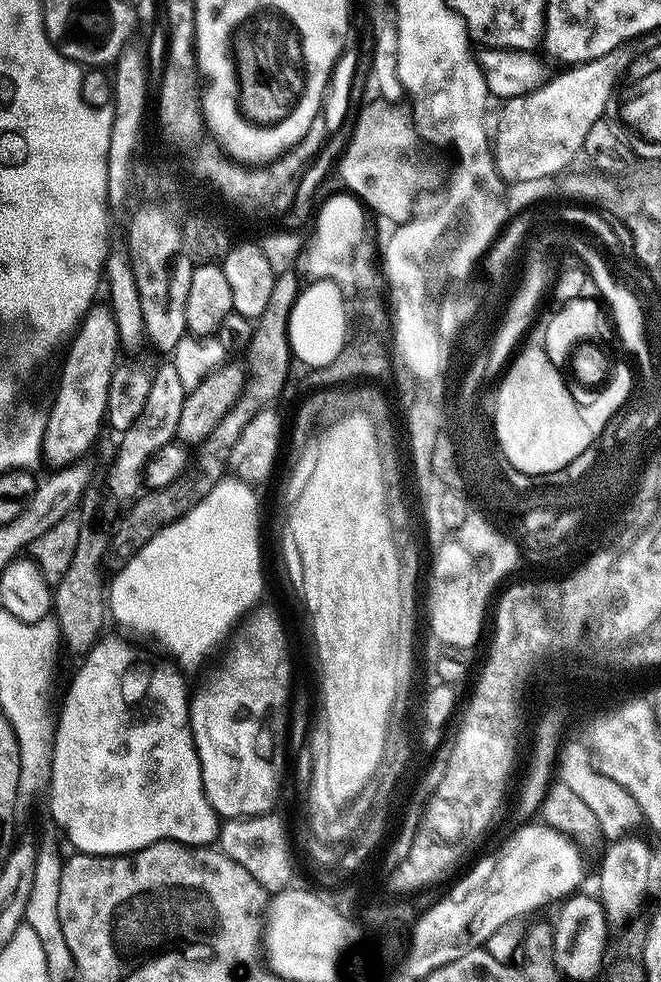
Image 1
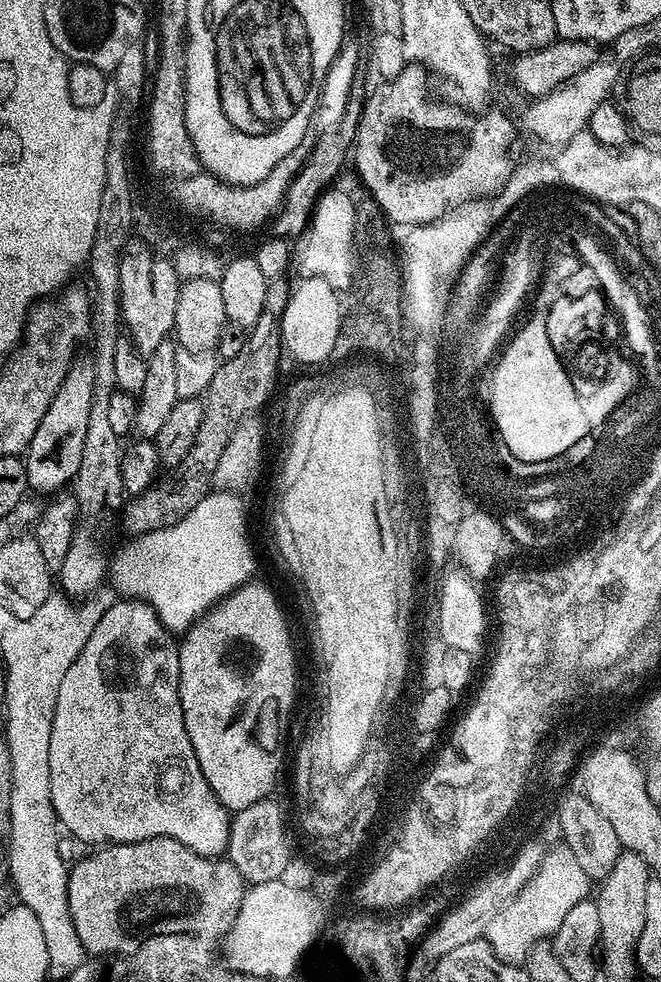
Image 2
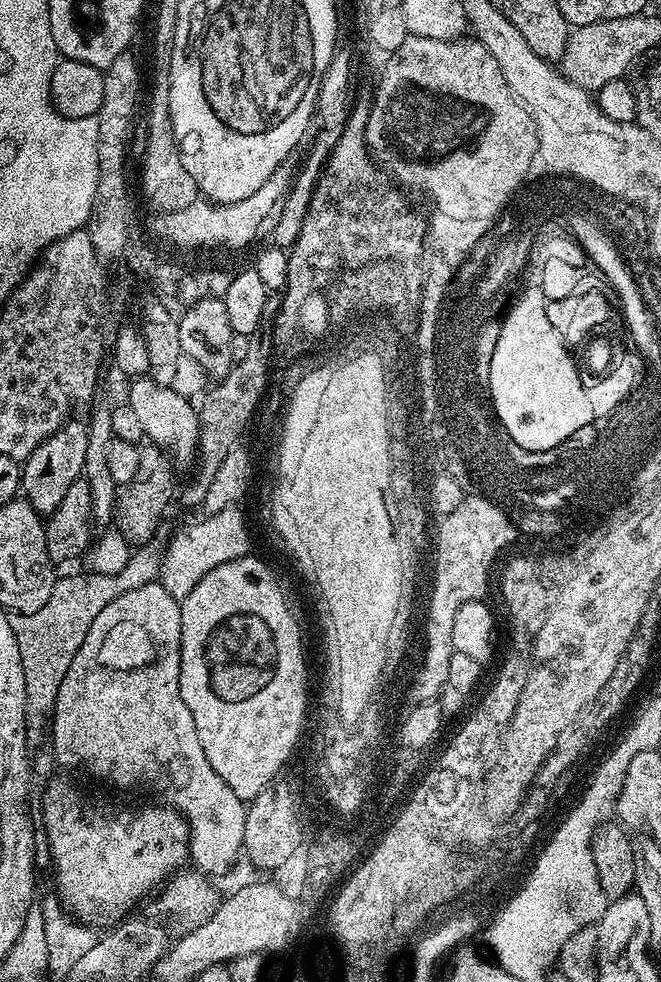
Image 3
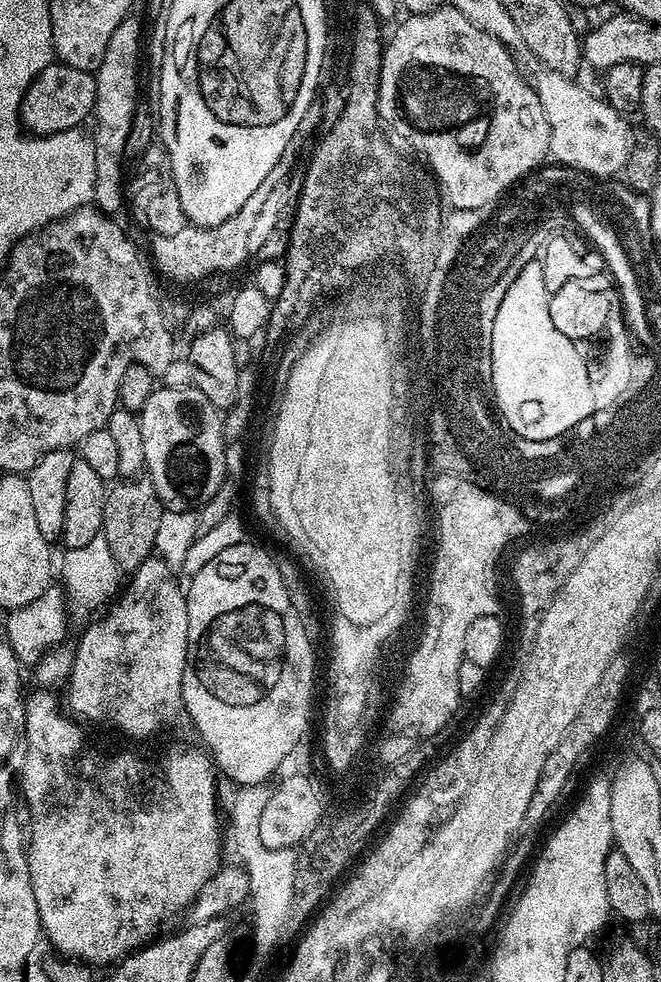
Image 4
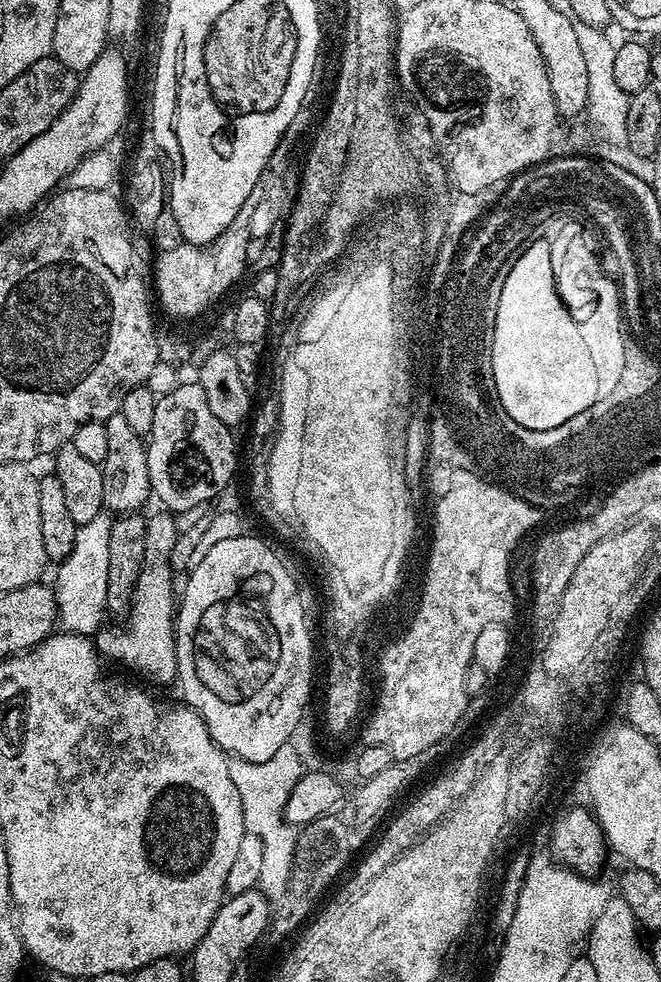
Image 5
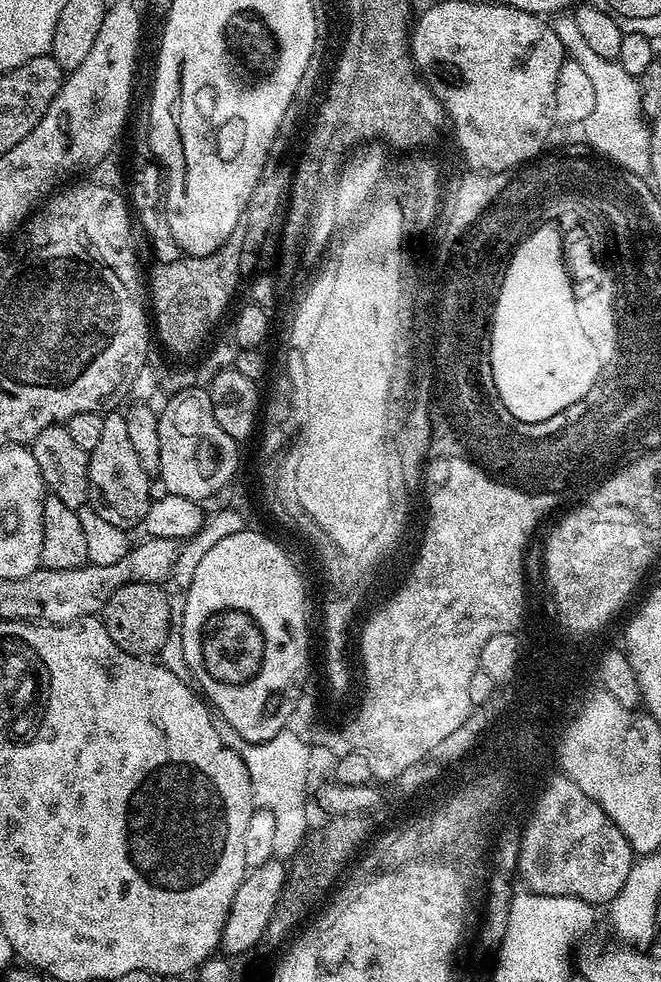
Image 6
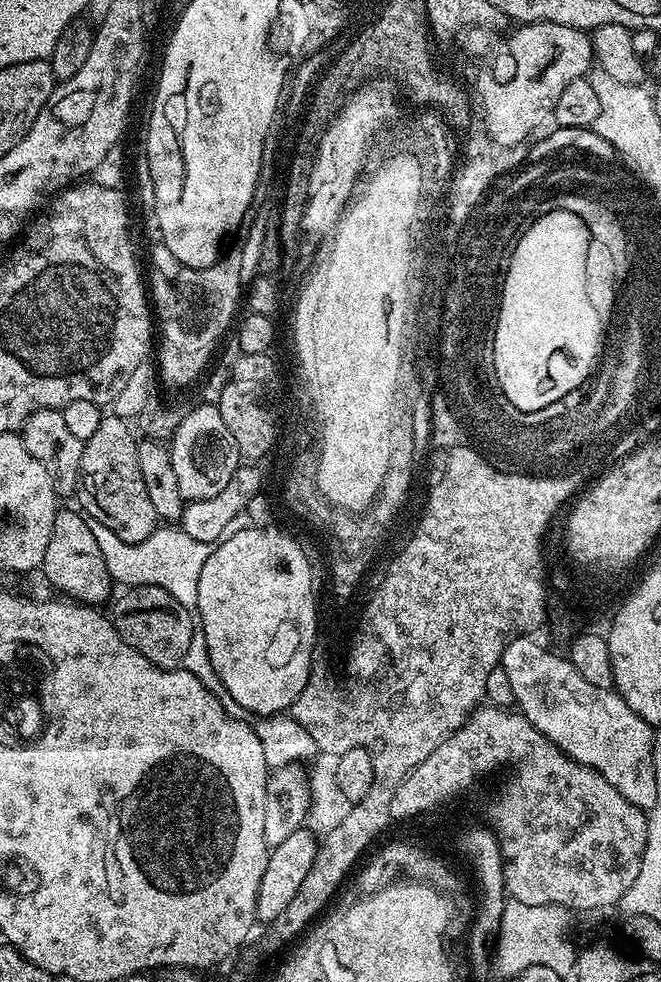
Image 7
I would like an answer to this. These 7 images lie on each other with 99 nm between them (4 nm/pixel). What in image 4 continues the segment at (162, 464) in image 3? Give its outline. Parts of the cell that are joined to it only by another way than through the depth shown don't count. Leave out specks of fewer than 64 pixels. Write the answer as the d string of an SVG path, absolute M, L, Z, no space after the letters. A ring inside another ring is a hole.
M124 478L108 488L102 535L106 538L110 554L114 554L114 562L121 573L135 572L138 566L142 566L142 562L146 562L148 556L156 552L158 524L165 511L151 480L147 478Z

